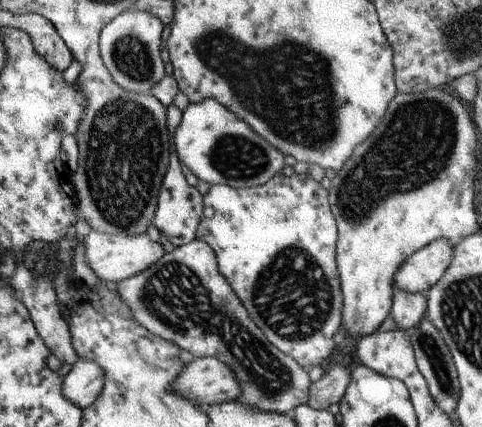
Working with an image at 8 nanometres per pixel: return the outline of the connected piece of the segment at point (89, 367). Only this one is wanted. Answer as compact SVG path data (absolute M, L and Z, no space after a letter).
M78 359L62 377L61 393L79 409L89 407L102 390L102 369L93 362Z

